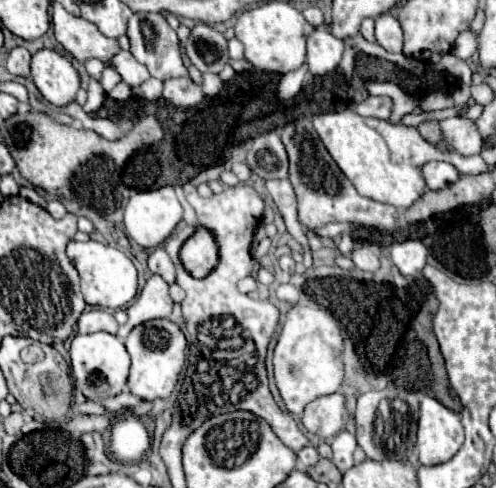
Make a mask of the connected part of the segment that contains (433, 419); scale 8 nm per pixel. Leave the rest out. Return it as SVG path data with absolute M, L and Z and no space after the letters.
M432 396L420 400L418 418L418 442L416 452L420 464L440 464L450 460L464 444L464 428L460 414L448 410Z

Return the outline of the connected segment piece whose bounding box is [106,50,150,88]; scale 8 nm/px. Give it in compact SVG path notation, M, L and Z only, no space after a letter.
M120 50L118 54L114 54L114 56L106 62L106 66L114 68L130 88L136 88L136 86L140 86L146 78L150 78L148 70L146 70L140 62L136 62L136 58L134 58L130 52L126 52L126 50Z

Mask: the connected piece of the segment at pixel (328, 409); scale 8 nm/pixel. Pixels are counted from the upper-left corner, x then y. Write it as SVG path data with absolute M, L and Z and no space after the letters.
M334 392L330 396L320 396L318 400L312 400L304 410L302 424L308 432L330 440L344 428L344 416L346 396Z

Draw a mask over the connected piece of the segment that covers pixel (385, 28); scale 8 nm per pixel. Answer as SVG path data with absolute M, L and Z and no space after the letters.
M382 14L376 18L376 42L388 52L402 52L404 32L396 16Z

